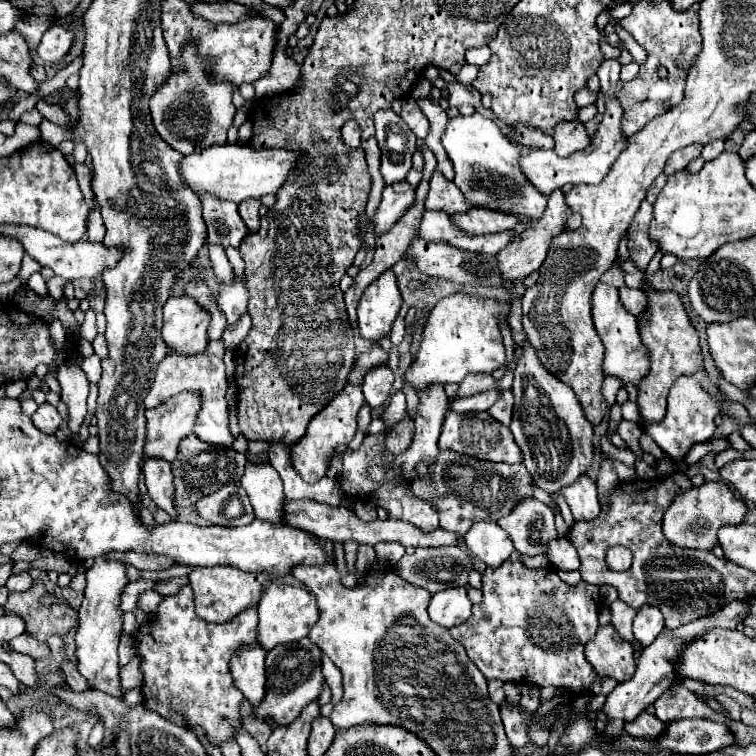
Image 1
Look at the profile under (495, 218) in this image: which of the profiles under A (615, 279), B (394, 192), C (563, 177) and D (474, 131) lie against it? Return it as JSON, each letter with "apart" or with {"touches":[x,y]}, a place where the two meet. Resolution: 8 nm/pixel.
{"A":"apart","B":"apart","C":"apart","D":{"touches":[498,211]}}

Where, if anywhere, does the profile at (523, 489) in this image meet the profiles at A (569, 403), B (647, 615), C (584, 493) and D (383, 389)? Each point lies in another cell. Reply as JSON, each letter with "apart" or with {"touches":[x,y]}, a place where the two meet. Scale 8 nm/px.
{"A":{"touches":[527,470]},"B":"apart","C":"apart","D":"apart"}

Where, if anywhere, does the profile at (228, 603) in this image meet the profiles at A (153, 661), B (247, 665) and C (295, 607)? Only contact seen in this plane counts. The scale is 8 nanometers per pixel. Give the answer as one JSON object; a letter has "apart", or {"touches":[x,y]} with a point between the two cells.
{"A":{"touches":[213,622]},"B":"apart","C":{"touches":[262,595]}}

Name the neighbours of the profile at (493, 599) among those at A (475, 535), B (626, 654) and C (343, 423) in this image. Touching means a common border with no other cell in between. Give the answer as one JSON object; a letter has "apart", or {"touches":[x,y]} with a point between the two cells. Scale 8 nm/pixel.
{"A":{"touches":[501,562]},"B":{"touches":[585,656]},"C":"apart"}

